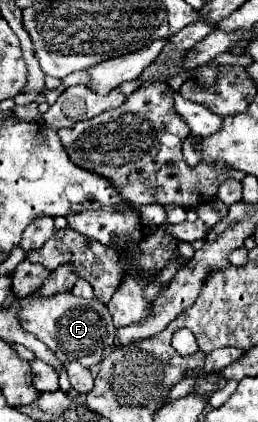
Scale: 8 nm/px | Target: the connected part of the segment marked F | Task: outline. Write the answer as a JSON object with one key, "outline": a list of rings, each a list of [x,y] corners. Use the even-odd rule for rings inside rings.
{"outline":[[[72,292],[54,294],[54,296],[26,296],[18,302],[18,320],[22,330],[34,334],[44,342],[62,364],[72,360],[80,362],[84,368],[96,366],[108,348],[114,344],[116,328],[106,304],[98,300],[76,298]]]}

